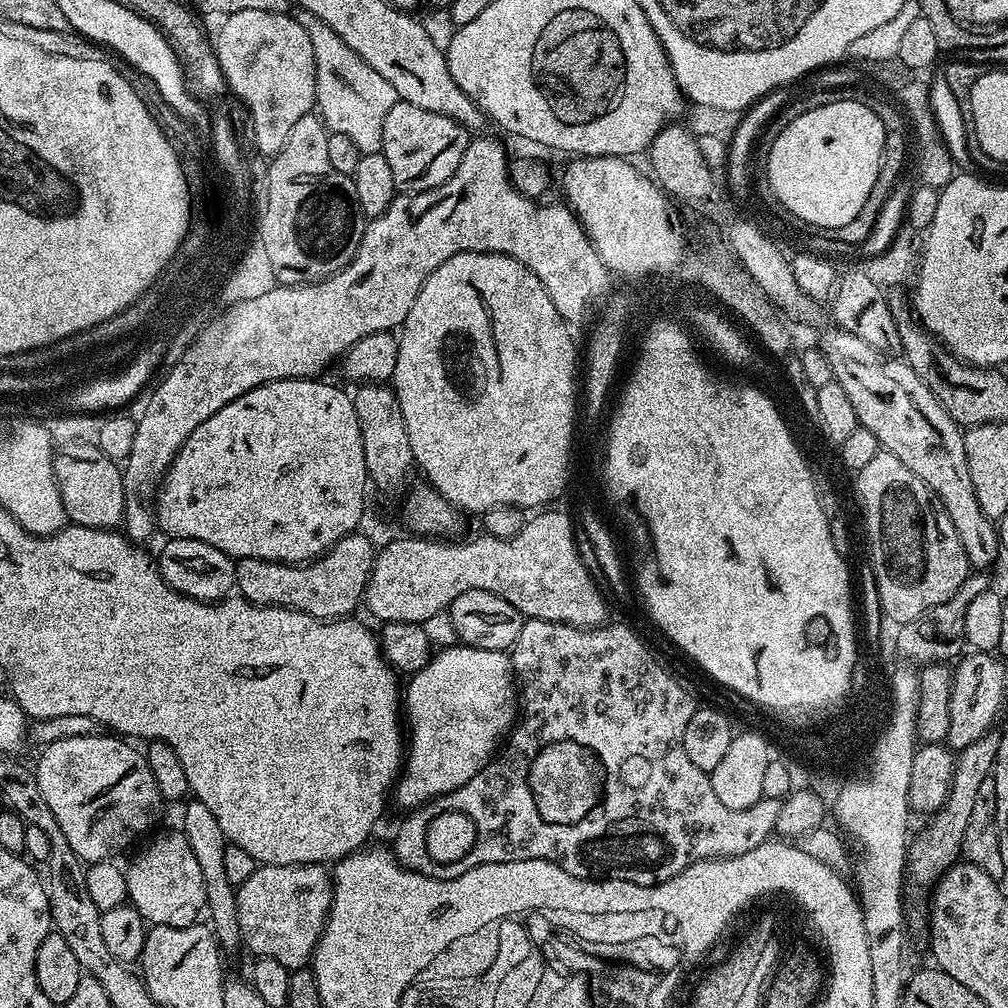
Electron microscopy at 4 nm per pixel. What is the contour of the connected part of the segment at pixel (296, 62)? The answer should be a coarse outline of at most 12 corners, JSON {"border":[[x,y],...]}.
{"border":[[283,12],[223,17],[216,57],[267,158],[316,108],[310,34]]}

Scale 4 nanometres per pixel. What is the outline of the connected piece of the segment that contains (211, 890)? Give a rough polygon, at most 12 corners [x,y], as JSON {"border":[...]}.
{"border":[[200,800],[182,831],[205,879],[206,916],[221,949],[239,949],[237,885],[226,878],[228,839]]}

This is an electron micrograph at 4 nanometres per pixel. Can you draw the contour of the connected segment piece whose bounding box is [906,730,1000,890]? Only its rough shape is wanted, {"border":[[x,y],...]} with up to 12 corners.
{"border":[[1000,732],[959,749],[946,802],[909,843],[906,880],[931,889],[961,859]]}

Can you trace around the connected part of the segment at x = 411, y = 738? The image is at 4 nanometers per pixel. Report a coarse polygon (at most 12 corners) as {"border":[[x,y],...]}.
{"border":[[439,649],[402,692],[394,804],[458,790],[518,720],[508,652]]}

